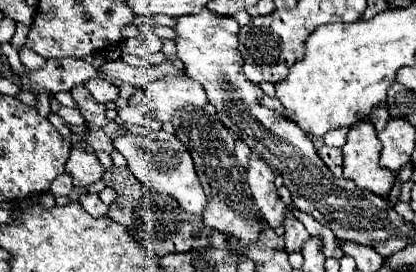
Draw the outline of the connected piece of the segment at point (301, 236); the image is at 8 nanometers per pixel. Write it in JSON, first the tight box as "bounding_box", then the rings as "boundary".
{"bounding_box":[283,206,309,254],"boundary":[[[287,206],[287,222],[283,224],[285,226],[285,250],[287,250],[287,254],[299,252],[301,246],[309,240],[309,232],[305,230],[305,226],[297,218],[293,218],[291,210],[293,210],[293,206]]]}

